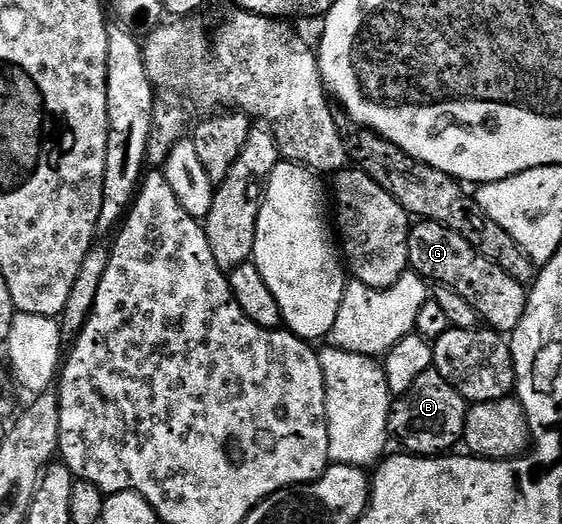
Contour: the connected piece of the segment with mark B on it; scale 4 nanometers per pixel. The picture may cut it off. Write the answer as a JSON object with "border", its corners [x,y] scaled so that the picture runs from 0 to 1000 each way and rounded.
{"border":[[[778,706],[751,710],[730,748],[710,754],[692,786],[690,824],[714,861],[742,870],[790,870],[826,834],[835,769]]]}

